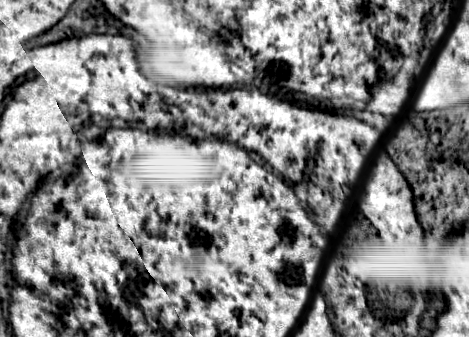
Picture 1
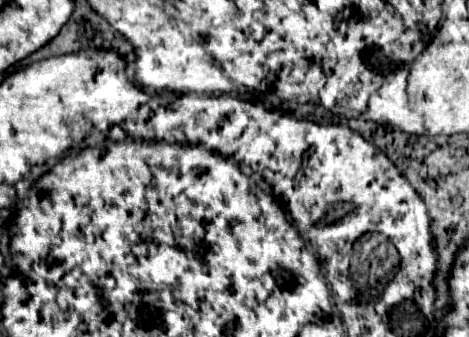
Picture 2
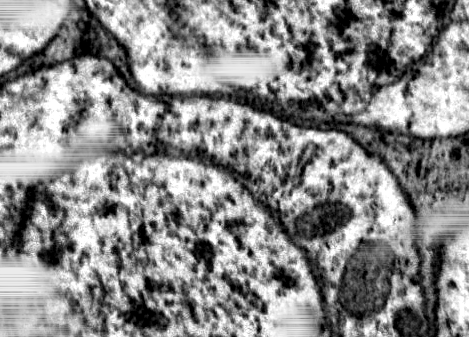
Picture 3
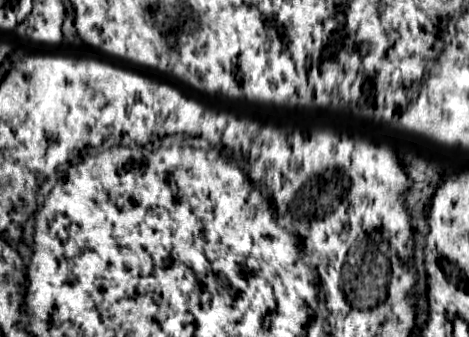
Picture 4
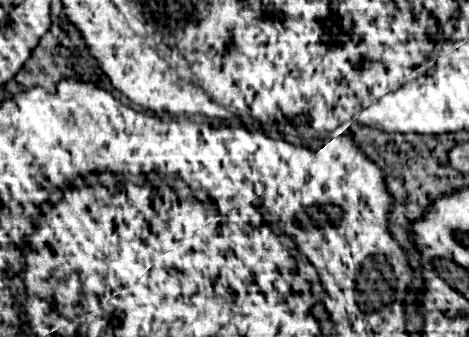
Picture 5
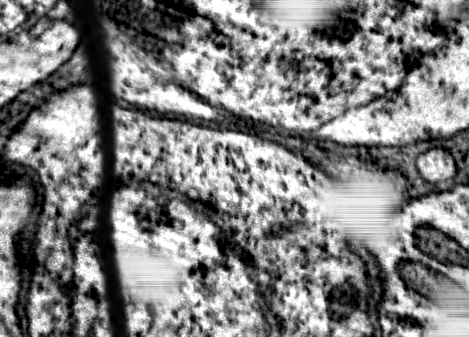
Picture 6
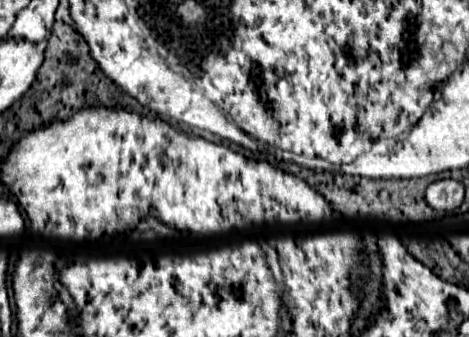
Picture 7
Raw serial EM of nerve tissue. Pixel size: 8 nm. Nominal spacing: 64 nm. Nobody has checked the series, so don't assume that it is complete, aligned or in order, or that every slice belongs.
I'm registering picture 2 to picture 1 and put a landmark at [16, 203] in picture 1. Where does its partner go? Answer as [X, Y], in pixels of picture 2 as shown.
[2, 187]

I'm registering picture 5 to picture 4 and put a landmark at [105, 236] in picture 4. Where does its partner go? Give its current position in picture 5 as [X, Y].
[89, 259]

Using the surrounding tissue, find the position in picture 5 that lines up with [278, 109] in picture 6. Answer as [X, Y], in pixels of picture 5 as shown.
[296, 114]

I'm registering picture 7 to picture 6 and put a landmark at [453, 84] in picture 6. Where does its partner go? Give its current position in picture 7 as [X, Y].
[468, 114]

